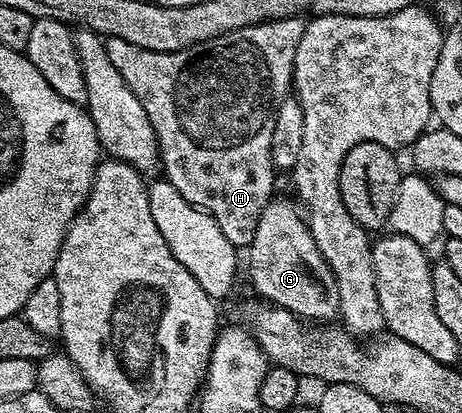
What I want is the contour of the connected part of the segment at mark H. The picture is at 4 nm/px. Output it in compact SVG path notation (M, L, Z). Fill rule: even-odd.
M302 16L269 20L256 26L244 26L220 38L200 42L175 52L157 52L132 46L124 38L106 40L108 58L120 70L120 78L128 82L132 94L148 114L156 134L160 168L165 180L188 202L197 204L220 226L220 231L235 250L249 249L256 238L256 222L264 214L264 206L275 195L272 162L272 126L276 126L278 104L287 95L294 74L296 46L304 34L307 21Z

